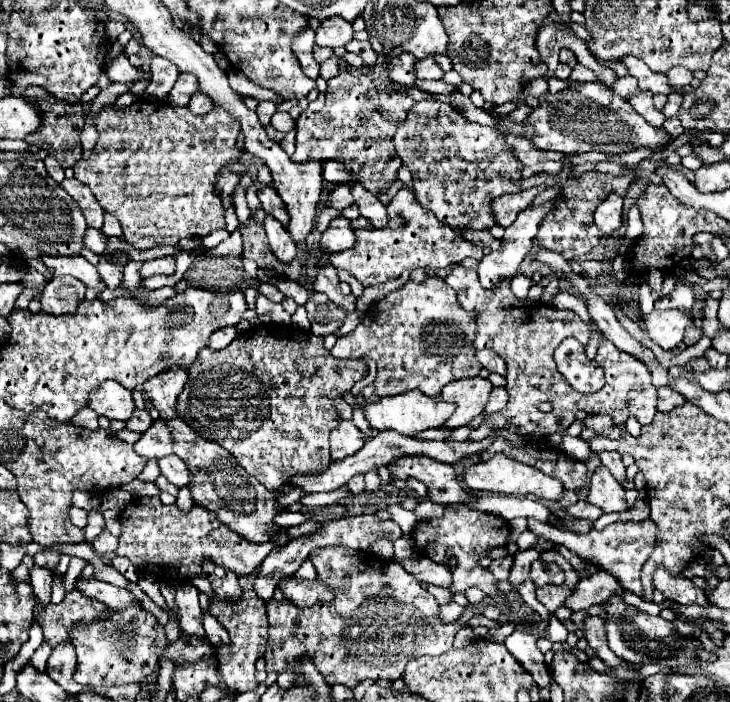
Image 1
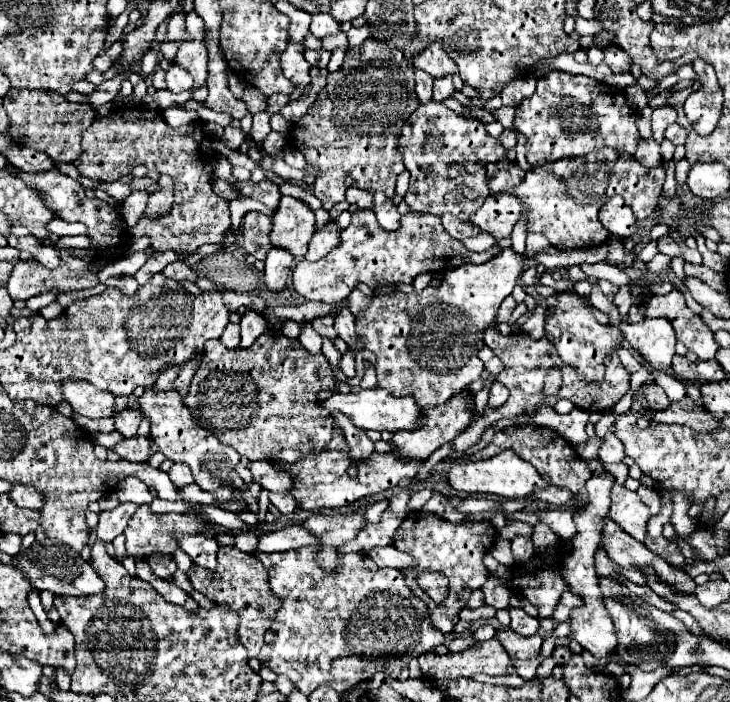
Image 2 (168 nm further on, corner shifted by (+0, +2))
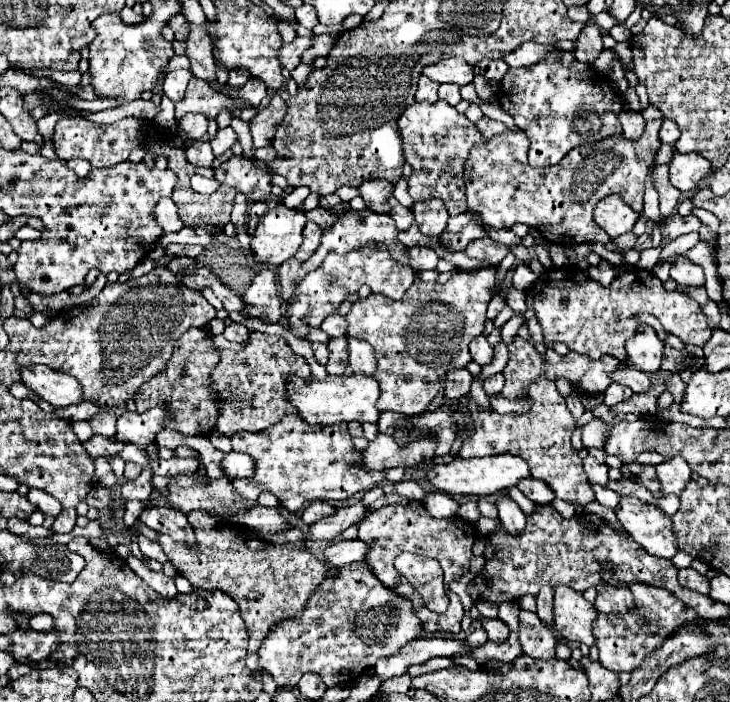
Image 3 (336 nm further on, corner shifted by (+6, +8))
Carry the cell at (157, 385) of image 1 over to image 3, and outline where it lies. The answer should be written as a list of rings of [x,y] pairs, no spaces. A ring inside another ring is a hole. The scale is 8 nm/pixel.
[[[158,405],[152,407],[144,413],[124,413],[118,419],[118,433],[116,439],[118,441],[130,441],[136,443],[140,447],[148,447],[156,443],[156,433],[160,429],[166,427],[166,423],[170,421],[170,411],[166,405]]]

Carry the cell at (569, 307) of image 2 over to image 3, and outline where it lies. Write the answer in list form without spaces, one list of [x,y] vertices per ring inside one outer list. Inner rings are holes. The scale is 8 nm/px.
[[[574,265],[564,269],[552,267],[544,271],[538,281],[528,289],[526,299],[534,305],[538,323],[546,339],[562,341],[568,345],[570,351],[588,355],[590,359],[600,359],[602,355],[614,355],[618,359],[624,359],[626,339],[642,329],[640,323],[632,321],[632,315],[636,313],[654,315],[662,323],[666,333],[680,337],[684,343],[702,347],[712,335],[702,307],[692,297],[678,289],[666,291],[656,275],[642,269],[622,273],[608,287],[602,287]]]

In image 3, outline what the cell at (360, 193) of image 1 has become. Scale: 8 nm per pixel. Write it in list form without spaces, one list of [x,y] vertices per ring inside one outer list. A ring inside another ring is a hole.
[[[388,197],[388,205],[390,205],[390,217],[394,219],[396,227],[398,227],[400,231],[408,229],[408,227],[410,227],[410,223],[414,221],[412,209],[408,209],[408,207],[400,205],[400,203],[398,203],[394,197]]]

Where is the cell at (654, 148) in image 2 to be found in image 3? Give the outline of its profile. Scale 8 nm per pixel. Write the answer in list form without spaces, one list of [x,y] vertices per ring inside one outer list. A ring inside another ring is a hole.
[[[622,111],[620,123],[622,123],[626,139],[638,139],[644,133],[644,127],[646,127],[642,115],[636,113],[636,111]]]

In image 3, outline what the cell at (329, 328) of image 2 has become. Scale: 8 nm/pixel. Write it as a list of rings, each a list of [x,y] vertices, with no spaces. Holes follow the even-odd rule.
[[[330,313],[324,321],[322,321],[322,329],[328,337],[340,337],[340,335],[346,335],[346,321],[342,315],[338,313]]]

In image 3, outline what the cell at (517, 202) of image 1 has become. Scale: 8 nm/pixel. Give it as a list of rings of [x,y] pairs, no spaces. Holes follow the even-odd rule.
[[[464,211],[462,215],[448,219],[448,227],[442,233],[440,243],[452,251],[462,251],[470,241],[480,237],[488,237],[482,217],[474,215],[474,211]]]

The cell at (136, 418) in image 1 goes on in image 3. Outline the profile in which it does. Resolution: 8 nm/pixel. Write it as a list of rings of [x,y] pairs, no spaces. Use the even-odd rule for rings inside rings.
[[[100,411],[96,417],[92,417],[92,429],[96,435],[112,437],[116,431],[116,419],[118,415],[114,411]]]

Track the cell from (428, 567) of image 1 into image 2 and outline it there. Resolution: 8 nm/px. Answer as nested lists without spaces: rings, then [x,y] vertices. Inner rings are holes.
[[[386,545],[386,547],[376,547],[368,553],[368,557],[378,565],[378,567],[410,567],[412,565],[412,557],[408,557],[408,553],[398,551],[394,545]]]

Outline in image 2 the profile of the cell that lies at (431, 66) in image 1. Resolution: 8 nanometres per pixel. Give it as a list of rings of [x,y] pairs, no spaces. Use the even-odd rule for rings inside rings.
[[[444,77],[444,81],[434,81],[434,101],[444,101],[448,97],[454,97],[454,93],[456,89],[450,77]]]

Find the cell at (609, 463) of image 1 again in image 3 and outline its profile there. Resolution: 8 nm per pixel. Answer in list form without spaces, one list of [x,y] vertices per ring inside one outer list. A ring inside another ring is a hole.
[[[594,419],[588,425],[584,425],[584,429],[582,429],[584,447],[602,449],[604,447],[604,439],[606,439],[606,423],[602,423],[600,419]]]

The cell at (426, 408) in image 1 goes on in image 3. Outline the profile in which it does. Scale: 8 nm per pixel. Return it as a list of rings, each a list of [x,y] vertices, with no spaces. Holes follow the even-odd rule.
[[[328,375],[324,381],[316,381],[314,377],[310,383],[294,377],[288,383],[288,395],[292,405],[300,411],[300,417],[312,425],[322,423],[340,423],[340,421],[360,421],[360,423],[376,423],[380,411],[376,409],[376,401],[380,395],[378,381],[366,375],[352,375],[352,377],[332,377]]]

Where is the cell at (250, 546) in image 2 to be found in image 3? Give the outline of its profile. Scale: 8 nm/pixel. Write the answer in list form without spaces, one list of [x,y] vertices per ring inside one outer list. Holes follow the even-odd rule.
[[[286,415],[274,427],[258,433],[240,431],[232,437],[234,451],[242,451],[254,457],[256,473],[250,479],[236,479],[234,491],[250,503],[256,503],[262,491],[270,491],[280,499],[280,505],[296,513],[308,507],[312,501],[336,501],[348,499],[358,491],[370,491],[380,485],[386,471],[368,471],[360,461],[360,451],[354,449],[348,425],[336,423],[330,427],[310,425],[302,417]]]

